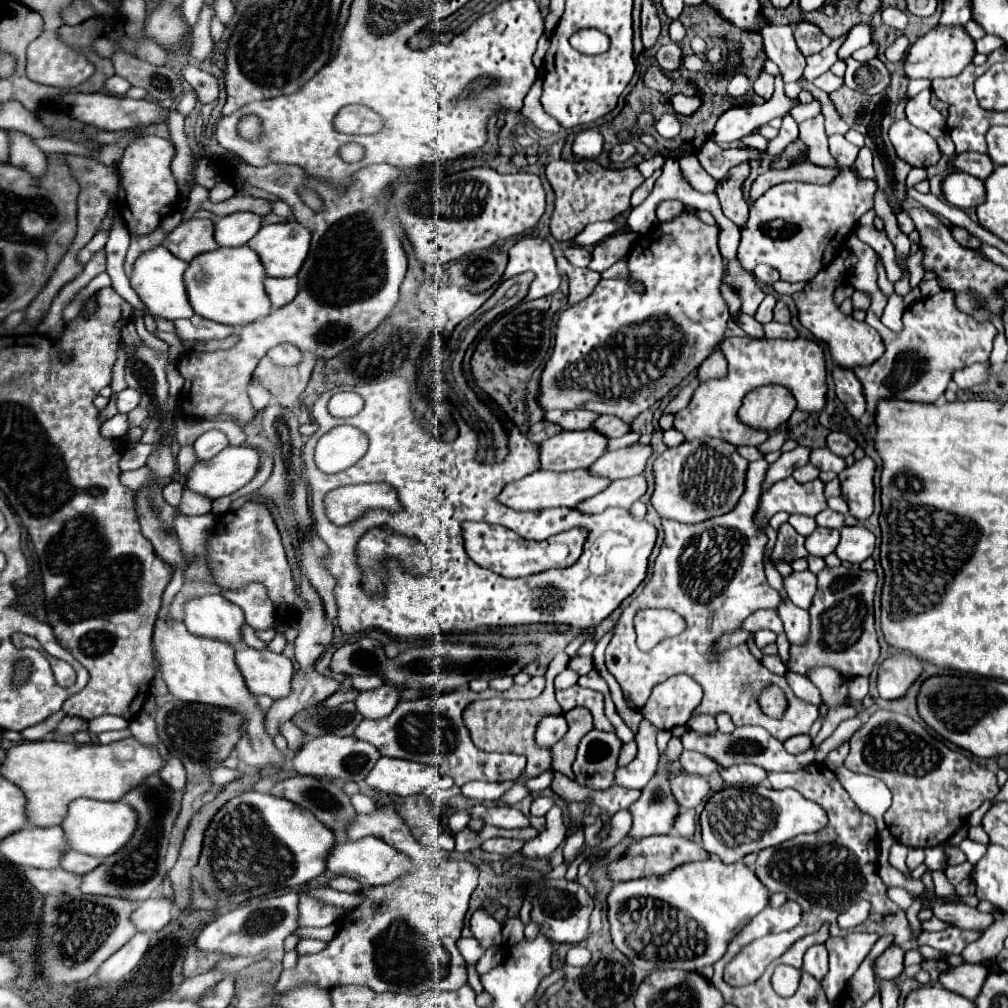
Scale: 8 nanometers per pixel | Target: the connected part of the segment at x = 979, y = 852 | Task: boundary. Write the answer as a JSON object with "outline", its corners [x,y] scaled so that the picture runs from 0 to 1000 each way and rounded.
{"outline":[[[960,831],[956,832],[951,840],[958,846],[960,854],[965,858],[968,857],[979,844],[979,838],[965,835]]]}

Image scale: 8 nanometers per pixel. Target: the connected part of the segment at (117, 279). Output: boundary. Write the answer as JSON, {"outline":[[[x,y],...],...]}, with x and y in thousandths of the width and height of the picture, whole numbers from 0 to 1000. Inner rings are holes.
{"outline":[[[114,212],[112,216],[112,222],[110,222],[110,228],[108,228],[108,240],[104,244],[104,252],[106,252],[106,272],[110,274],[112,278],[112,286],[132,304],[136,306],[138,310],[144,310],[144,304],[142,300],[138,298],[138,294],[134,292],[134,288],[130,286],[128,282],[128,276],[124,274],[124,268],[122,268],[122,258],[124,258],[124,252],[126,252],[126,246],[128,246],[128,230],[124,226],[124,220],[118,212]]]}

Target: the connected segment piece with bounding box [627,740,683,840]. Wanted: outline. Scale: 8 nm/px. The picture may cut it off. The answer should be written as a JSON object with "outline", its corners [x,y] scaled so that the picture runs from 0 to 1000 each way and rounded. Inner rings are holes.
{"outline":[[[664,734],[662,742],[654,748],[654,760],[652,760],[652,768],[642,776],[642,780],[636,784],[636,790],[632,796],[628,796],[622,804],[626,806],[628,817],[624,823],[624,831],[626,833],[636,833],[642,829],[652,829],[652,827],[664,827],[668,823],[668,817],[674,810],[674,798],[670,798],[670,790],[666,790],[666,766],[664,760],[674,754],[678,746],[678,740],[674,734]]]}

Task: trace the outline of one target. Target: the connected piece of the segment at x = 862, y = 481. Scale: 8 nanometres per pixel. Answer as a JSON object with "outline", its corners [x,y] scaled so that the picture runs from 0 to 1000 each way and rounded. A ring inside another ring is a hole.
{"outline":[[[858,452],[832,470],[836,494],[842,500],[842,508],[852,516],[860,516],[868,504],[868,498],[866,498],[868,466],[870,466],[870,460],[866,458],[866,454]]]}

